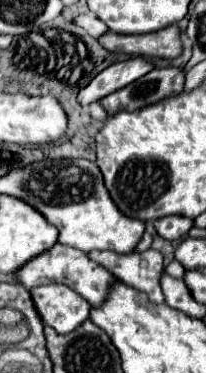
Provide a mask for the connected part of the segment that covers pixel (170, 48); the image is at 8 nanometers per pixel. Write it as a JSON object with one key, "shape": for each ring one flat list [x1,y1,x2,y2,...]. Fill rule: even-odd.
{"shape":[[177,25,145,35,119,35,111,31,103,35,99,43,113,53,127,53,127,55,141,55,141,57,175,59,183,53,181,29]]}

